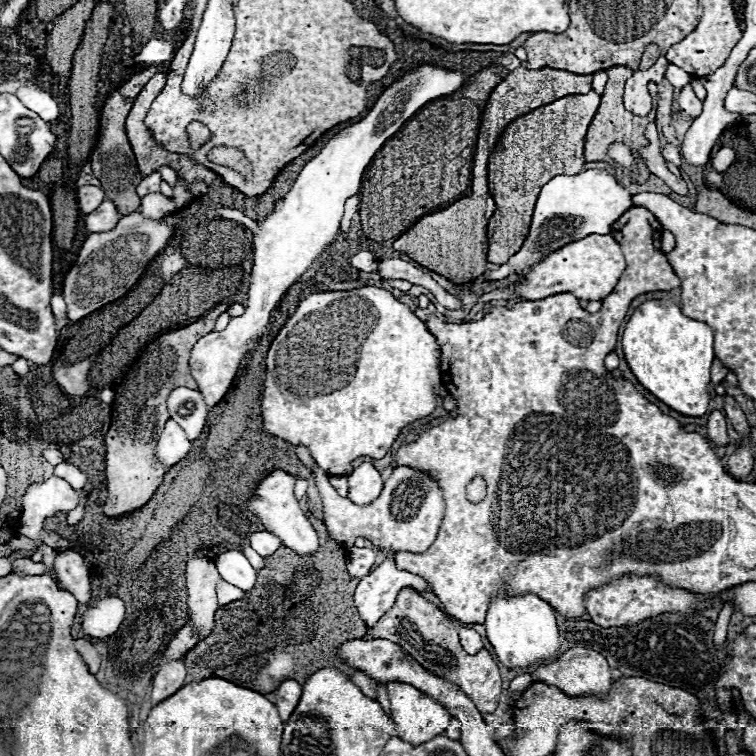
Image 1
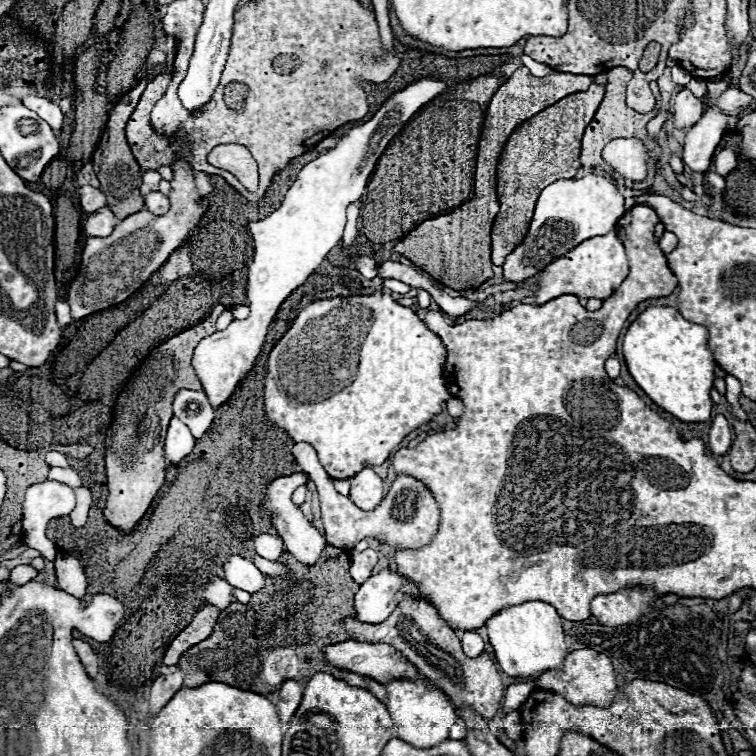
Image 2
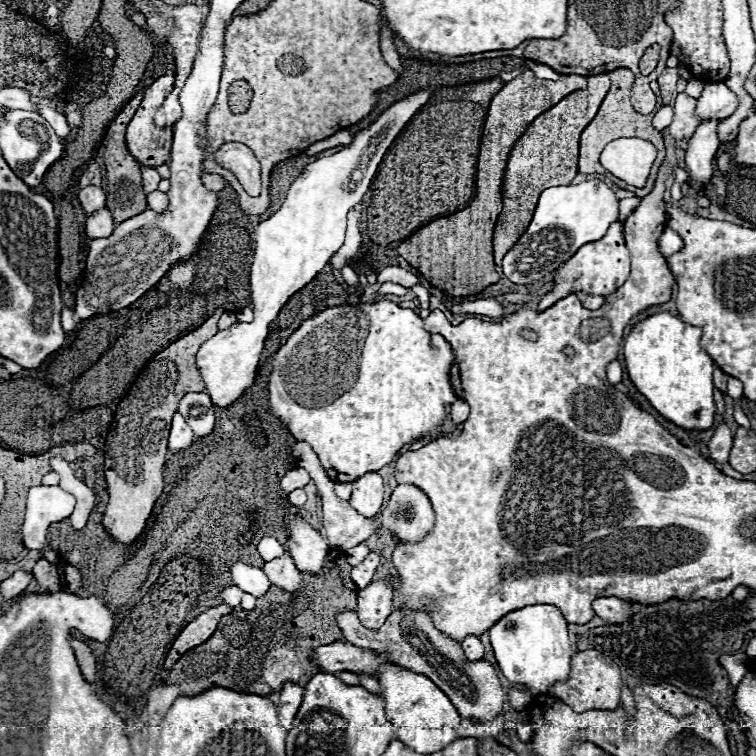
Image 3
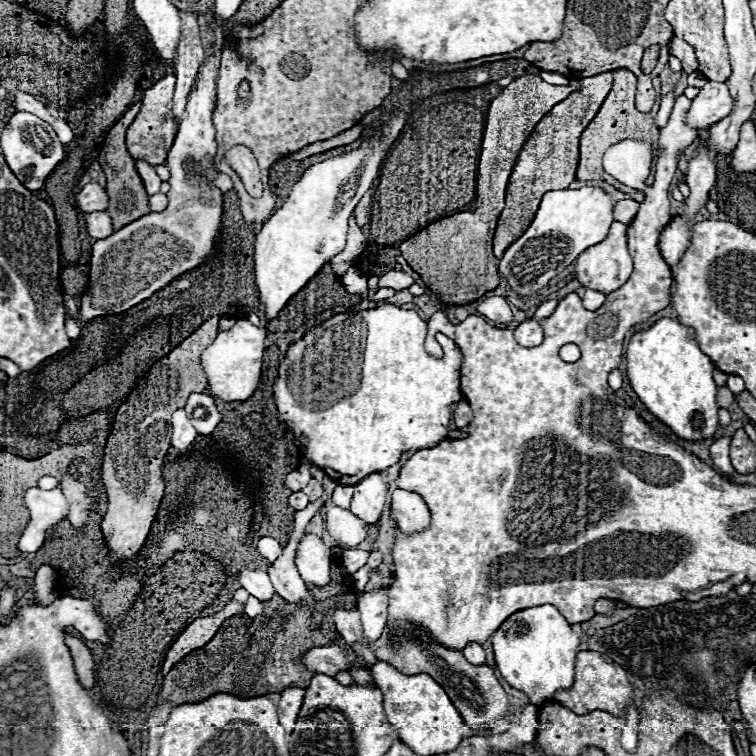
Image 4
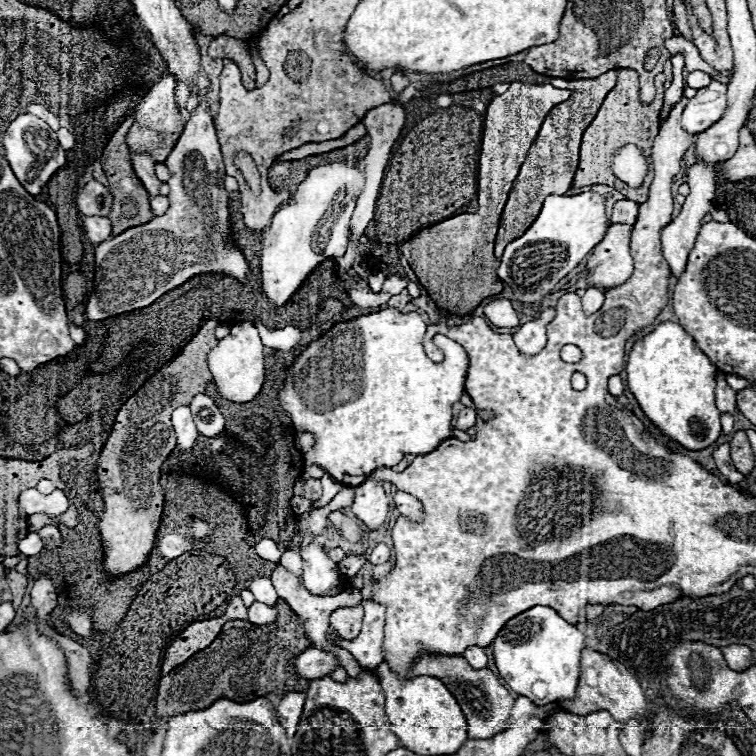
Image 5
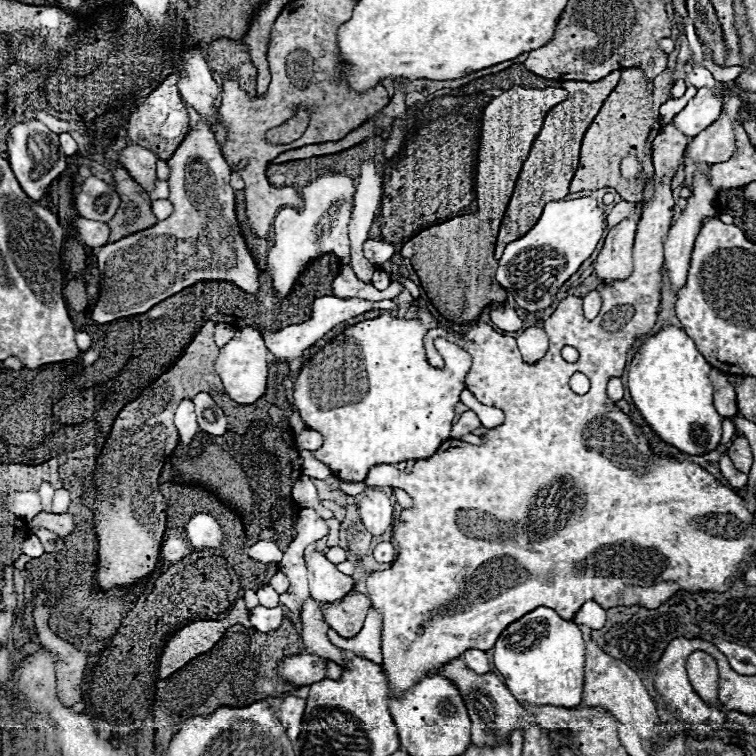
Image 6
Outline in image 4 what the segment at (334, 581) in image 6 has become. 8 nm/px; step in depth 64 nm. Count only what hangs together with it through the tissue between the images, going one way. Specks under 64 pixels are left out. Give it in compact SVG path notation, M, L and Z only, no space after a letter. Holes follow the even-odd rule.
M306 532L296 550L296 566L308 584L324 586L330 580L330 550L316 534Z

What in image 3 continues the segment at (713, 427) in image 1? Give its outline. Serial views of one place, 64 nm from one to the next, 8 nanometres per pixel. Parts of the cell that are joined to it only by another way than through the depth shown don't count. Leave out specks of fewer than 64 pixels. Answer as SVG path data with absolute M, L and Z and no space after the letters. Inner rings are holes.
M720 420L720 424L714 428L712 440L708 442L708 450L710 450L710 458L714 462L726 464L728 462L728 454L732 448L732 432L728 428L728 424L724 420Z

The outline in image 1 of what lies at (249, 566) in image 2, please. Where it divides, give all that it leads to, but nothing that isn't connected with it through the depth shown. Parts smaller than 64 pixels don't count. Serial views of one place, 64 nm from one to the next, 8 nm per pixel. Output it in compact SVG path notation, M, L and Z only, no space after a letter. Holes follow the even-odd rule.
M226 550L226 552L216 556L214 564L216 564L220 576L226 582L242 588L244 592L254 588L254 584L256 584L256 570L250 566L250 562L246 560L246 556L242 552Z

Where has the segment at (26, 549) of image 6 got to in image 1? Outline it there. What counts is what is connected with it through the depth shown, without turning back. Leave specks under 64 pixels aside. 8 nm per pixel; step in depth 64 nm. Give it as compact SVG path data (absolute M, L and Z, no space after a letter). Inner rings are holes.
M50 476L40 484L32 484L22 498L18 534L28 538L38 538L44 518L53 516L57 512L74 510L80 502L82 498L78 496L78 492L58 476Z

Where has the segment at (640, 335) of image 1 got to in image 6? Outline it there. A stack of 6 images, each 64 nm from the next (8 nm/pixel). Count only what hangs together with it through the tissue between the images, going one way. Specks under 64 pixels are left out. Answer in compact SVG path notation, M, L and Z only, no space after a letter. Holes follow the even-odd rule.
M662 326L636 350L628 366L628 390L644 420L666 444L692 456L714 450L722 436L722 416L712 402L710 370L694 340L676 326Z

